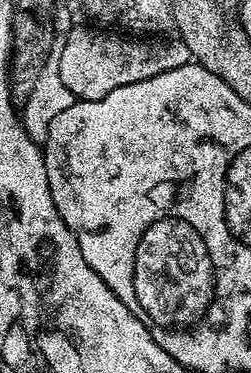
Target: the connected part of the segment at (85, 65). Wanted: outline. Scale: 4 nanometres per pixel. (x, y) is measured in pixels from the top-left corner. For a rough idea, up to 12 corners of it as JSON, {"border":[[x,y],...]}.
{"border":[[76,23],[58,75],[78,101],[193,60],[179,39]]}

